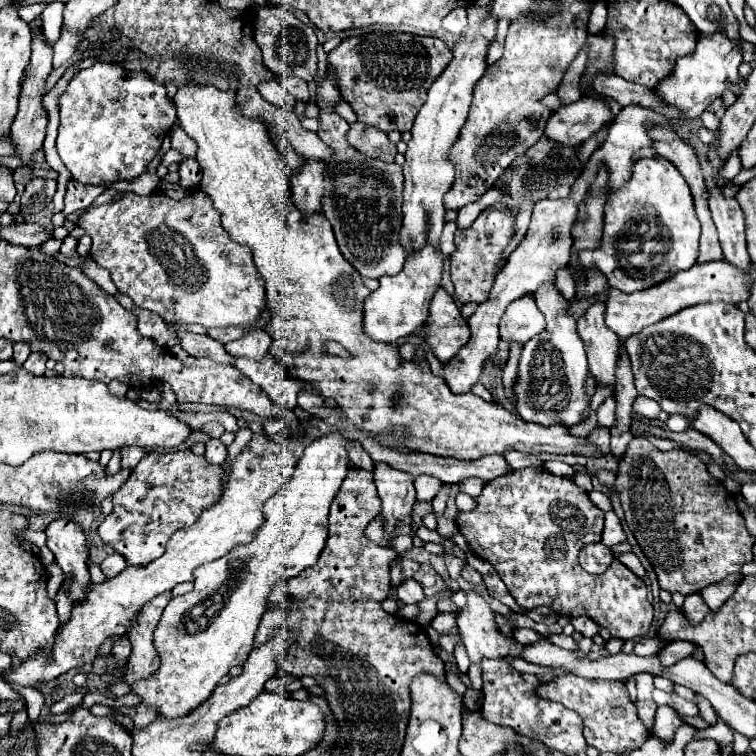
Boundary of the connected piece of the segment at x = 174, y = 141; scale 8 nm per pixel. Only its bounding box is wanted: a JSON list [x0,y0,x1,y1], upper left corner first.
[171,126,197,158]

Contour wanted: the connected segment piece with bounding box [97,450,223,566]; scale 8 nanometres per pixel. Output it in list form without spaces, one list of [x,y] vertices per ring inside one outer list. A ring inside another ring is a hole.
[[[191,450],[147,454],[113,496],[113,510],[97,532],[129,566],[147,566],[165,552],[167,540],[177,530],[195,524],[201,512],[221,496],[221,478],[221,466],[209,464],[205,456],[195,456]]]

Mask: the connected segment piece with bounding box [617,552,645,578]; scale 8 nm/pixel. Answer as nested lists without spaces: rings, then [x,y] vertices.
[[[629,552],[629,554],[617,554],[617,560],[621,560],[631,572],[635,572],[635,576],[639,576],[639,578],[645,576],[645,568],[641,566],[639,558],[633,552]]]

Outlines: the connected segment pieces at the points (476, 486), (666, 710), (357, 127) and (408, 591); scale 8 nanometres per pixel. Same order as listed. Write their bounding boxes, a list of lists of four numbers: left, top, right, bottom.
[[458,478,486,498],[653,706,683,740],[349,122,397,162],[397,578,425,604]]

